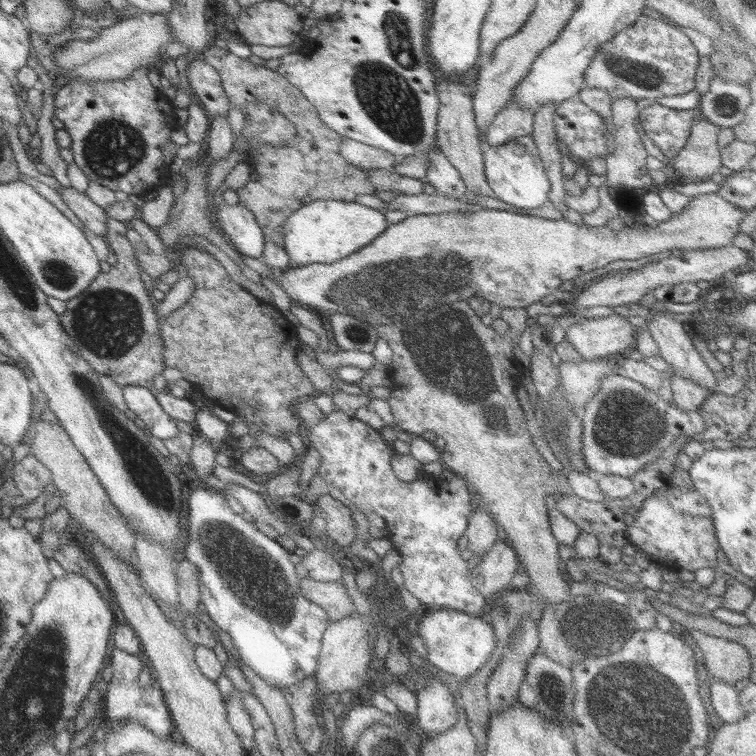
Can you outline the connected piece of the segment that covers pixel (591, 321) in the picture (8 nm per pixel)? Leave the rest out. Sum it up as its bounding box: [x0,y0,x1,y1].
[564,315,636,360]

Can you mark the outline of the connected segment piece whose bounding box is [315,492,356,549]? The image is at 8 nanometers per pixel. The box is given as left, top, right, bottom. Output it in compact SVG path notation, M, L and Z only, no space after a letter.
M327 492L317 499L315 504L326 516L325 535L347 549L355 539L356 527L350 516L349 509L330 497Z

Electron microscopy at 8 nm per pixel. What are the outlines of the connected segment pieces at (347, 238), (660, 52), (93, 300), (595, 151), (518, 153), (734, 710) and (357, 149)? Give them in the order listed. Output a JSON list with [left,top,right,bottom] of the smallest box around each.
[[283,200,387,266],[583,12,698,103],[58,216,164,389],[553,98,608,167],[482,137,548,210],[707,676,746,723],[339,138,397,172]]

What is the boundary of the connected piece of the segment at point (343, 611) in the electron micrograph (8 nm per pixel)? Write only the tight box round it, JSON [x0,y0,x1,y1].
[299,577,355,621]

